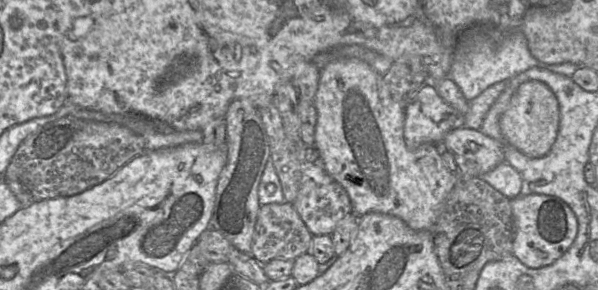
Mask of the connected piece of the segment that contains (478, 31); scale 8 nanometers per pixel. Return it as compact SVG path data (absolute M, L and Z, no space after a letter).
M473 27L464 31L453 53L451 66L446 77L450 78L469 102L485 89L501 81L508 81L530 68L547 69L571 77L579 68L573 63L545 64L532 56L527 40L520 31L504 32L492 27Z

